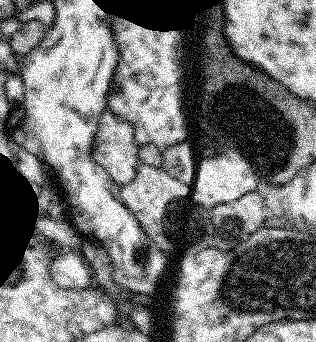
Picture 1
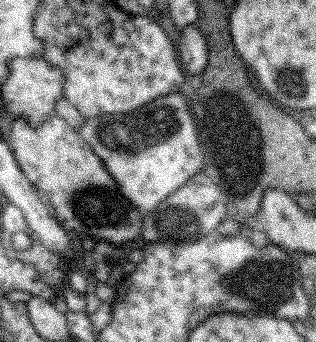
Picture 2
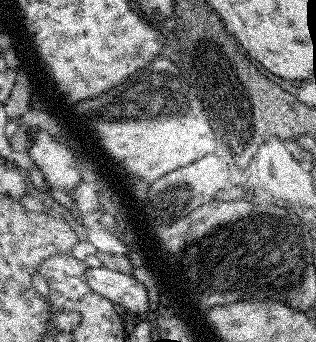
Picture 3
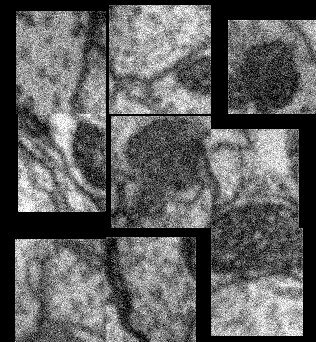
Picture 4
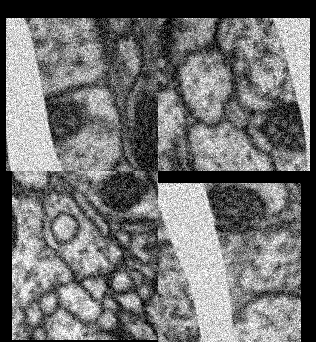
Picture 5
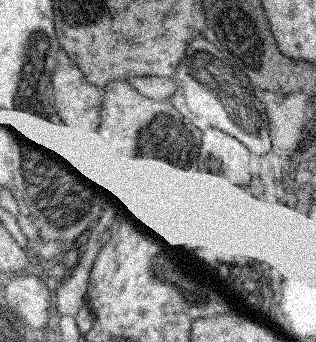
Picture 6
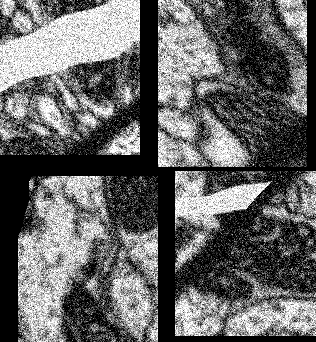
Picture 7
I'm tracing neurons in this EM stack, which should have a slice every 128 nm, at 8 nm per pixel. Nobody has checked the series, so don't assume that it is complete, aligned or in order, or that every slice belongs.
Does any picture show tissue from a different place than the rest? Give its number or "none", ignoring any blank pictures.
none

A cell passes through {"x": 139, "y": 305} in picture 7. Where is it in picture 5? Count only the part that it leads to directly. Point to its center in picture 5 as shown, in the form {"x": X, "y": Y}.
{"x": 207, "y": 83}

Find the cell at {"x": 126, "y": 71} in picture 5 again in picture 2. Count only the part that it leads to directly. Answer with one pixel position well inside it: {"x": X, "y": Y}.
{"x": 193, "y": 47}

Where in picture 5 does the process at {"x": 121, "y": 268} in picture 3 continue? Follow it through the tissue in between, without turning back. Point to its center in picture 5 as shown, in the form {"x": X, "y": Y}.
{"x": 142, "y": 332}

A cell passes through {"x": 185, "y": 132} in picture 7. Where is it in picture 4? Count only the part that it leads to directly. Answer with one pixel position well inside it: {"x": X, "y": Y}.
{"x": 136, "y": 89}

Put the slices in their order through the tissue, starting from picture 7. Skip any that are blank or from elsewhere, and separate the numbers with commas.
7, 6, 4, 1, 3, 2, 5

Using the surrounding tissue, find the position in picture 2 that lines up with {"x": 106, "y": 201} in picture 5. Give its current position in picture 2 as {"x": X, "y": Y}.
{"x": 71, "y": 214}

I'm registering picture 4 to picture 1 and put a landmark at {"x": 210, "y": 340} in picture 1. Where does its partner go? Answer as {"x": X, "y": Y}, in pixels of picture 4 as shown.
{"x": 179, "y": 302}

